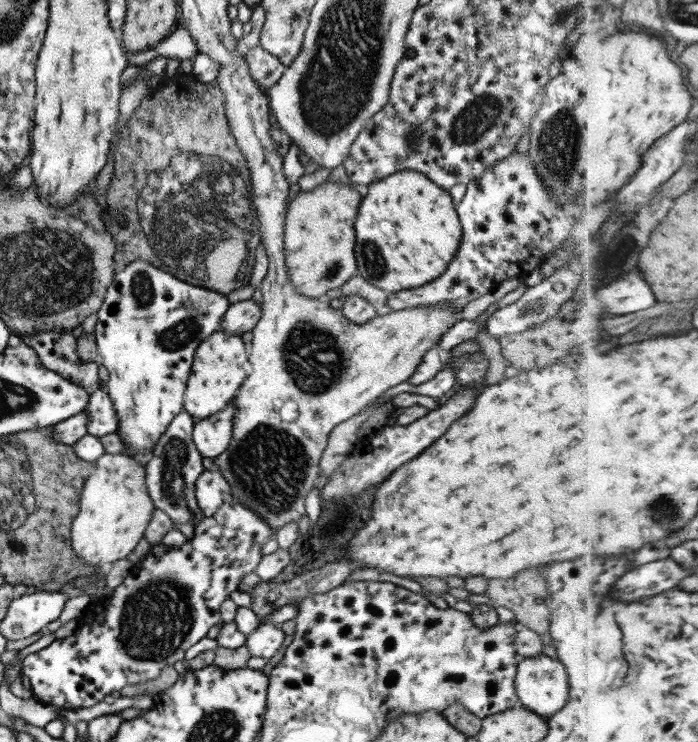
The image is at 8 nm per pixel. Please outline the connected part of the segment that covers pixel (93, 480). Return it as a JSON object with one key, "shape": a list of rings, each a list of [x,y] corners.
{"shape":[[[105,453],[95,459],[93,469],[79,494],[78,512],[71,521],[72,553],[98,570],[121,560],[144,538],[154,506],[144,484],[144,468],[121,454]]]}

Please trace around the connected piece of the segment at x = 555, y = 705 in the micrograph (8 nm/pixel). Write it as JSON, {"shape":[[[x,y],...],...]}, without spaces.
{"shape":[[[544,654],[535,655],[534,657],[522,657],[516,666],[514,691],[523,708],[547,720],[567,701],[568,682],[564,666],[561,661],[547,657]]]}

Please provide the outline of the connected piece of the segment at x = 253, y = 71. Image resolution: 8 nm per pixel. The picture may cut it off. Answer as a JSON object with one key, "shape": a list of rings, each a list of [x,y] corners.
{"shape":[[[253,46],[244,54],[244,61],[247,63],[249,74],[263,92],[277,82],[283,74],[285,66],[274,56],[259,46]]]}

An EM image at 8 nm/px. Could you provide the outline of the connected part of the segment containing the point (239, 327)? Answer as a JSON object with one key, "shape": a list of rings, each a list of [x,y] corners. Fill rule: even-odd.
{"shape":[[[252,299],[230,304],[220,320],[220,329],[236,335],[251,331],[261,313],[260,304]]]}

